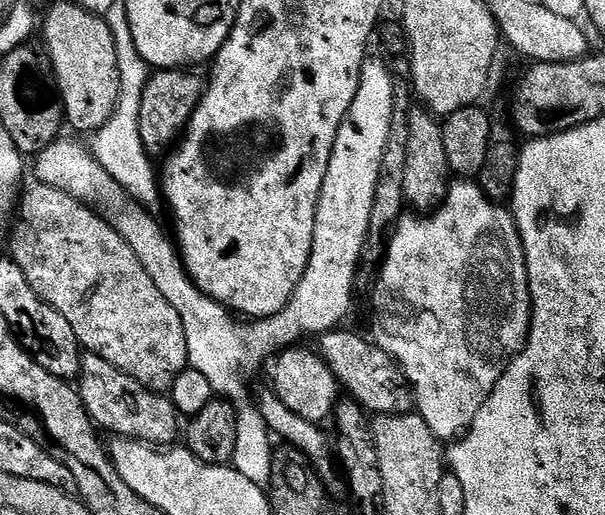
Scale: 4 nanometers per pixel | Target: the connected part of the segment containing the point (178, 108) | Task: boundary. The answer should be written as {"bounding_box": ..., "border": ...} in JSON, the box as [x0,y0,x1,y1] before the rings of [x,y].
{"bounding_box":[138,69,206,156],"border":[[[160,69],[149,74],[148,84],[145,85],[141,97],[141,113],[138,116],[142,145],[148,155],[163,156],[181,138],[184,128],[187,127],[206,86],[203,78],[199,79],[192,74],[196,73],[188,69]]]}

